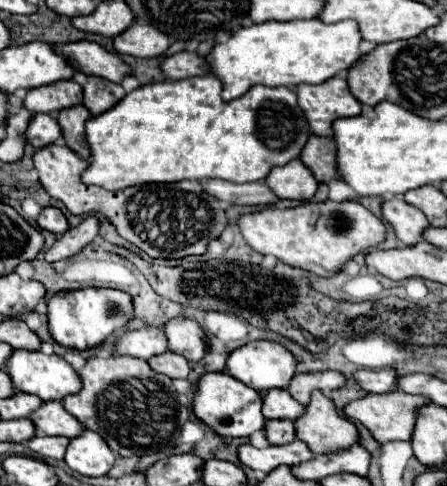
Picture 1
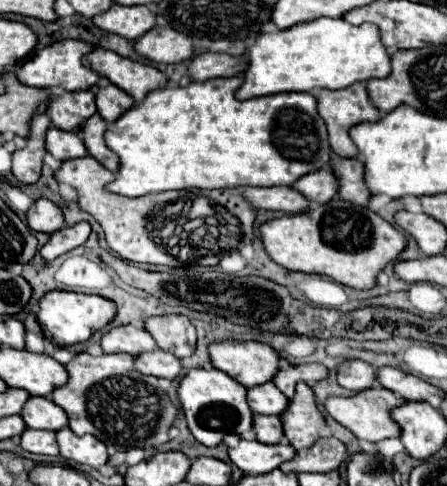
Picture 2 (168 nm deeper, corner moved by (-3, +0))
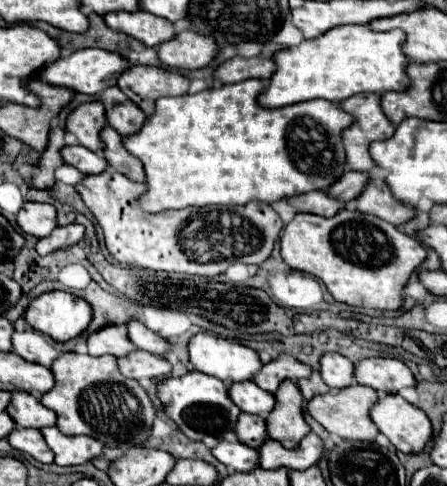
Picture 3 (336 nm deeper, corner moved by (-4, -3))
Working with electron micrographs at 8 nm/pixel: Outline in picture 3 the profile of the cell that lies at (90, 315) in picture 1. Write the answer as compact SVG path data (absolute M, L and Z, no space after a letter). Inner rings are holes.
M49 291L35 297L25 311L25 321L33 329L59 343L79 337L91 319L93 307L85 299L65 291Z

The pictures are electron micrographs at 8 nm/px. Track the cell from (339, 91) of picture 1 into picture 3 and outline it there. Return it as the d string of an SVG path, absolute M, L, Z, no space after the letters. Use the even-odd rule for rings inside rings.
M359 93L357 97L349 97L349 101L341 101L339 107L351 117L355 117L355 123L351 123L341 133L349 169L355 169L355 171L373 169L375 161L367 151L369 143L377 139L387 139L395 131L391 121L381 111L379 95Z

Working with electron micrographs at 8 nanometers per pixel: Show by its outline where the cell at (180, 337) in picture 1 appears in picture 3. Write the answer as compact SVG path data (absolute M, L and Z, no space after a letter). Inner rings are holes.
M129 321L127 325L129 329L129 339L143 351L149 351L153 355L163 355L165 351L169 351L173 345L161 337L159 333L151 331L147 325L143 325L141 321Z

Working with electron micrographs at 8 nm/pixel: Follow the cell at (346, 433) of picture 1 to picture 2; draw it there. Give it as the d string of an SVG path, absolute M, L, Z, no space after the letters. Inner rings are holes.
M304 382L296 384L296 394L280 420L284 422L284 436L296 450L310 448L318 440L318 430L326 424L316 406L312 388Z

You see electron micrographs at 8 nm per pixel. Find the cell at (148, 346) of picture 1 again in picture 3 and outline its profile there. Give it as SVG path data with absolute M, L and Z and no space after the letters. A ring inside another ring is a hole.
M107 325L91 333L87 339L87 347L89 347L89 355L93 357L107 355L107 353L115 357L125 357L137 349L133 341L129 341L125 325Z

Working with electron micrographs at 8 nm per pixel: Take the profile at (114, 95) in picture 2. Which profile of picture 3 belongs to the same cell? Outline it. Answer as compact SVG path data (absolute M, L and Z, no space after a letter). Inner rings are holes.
M123 101L115 103L113 107L107 109L107 123L119 133L135 133L143 123L145 123L145 113L133 103L133 101Z

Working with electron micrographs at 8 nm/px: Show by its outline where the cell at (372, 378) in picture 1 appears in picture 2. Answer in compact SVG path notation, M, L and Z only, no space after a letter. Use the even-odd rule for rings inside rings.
M346 360L338 366L336 378L342 388L360 392L360 390L366 390L368 386L374 386L376 372L370 364L362 362L362 360Z

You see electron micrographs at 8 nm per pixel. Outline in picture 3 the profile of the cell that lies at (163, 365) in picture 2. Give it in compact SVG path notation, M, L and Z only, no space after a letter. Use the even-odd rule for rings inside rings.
M133 351L119 357L119 369L129 379L165 379L171 375L171 363L147 351Z

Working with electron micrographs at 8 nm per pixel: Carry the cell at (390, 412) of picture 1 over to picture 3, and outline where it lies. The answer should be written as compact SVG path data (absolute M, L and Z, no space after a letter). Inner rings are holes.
M351 385L347 389L333 389L325 395L317 395L309 401L307 411L315 421L319 421L329 433L349 439L349 441L375 441L379 435L377 425L371 419L371 407L379 401L379 395L375 389L369 389L365 385Z

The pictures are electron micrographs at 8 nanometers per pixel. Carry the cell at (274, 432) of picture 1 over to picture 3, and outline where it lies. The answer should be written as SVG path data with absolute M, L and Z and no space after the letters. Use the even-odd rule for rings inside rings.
M241 413L235 433L237 433L241 443L259 449L267 439L267 421L263 417L259 417L259 415Z

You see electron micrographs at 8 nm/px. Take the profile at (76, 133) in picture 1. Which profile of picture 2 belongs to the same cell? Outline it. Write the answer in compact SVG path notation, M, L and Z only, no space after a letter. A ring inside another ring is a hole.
M94 114L92 118L86 120L86 124L78 134L84 140L90 156L94 156L108 170L116 172L116 166L120 166L120 160L116 158L116 154L112 154L112 150L108 150L108 146L104 146L104 130L106 130L106 122L100 118L100 114Z

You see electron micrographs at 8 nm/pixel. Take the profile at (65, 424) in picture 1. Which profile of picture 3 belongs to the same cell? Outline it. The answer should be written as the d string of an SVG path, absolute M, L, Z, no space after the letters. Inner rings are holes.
M25 391L13 393L7 413L19 427L43 429L43 427L57 425L57 415L51 409L47 409L39 399L35 399L33 395L29 395Z

